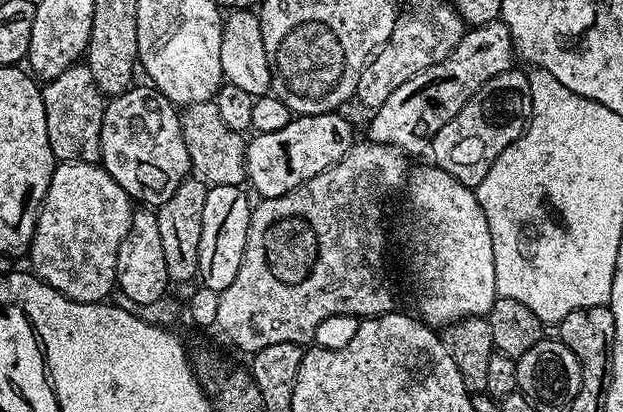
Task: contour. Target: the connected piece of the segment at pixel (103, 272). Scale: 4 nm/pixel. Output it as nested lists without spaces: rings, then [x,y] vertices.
[[[78,160],[58,161],[42,200],[42,207],[38,210],[38,222],[28,250],[31,265],[29,268],[34,276],[60,291],[68,299],[84,303],[105,302],[109,298],[106,296],[110,289],[112,293],[116,285],[116,255],[120,251],[124,235],[128,235],[131,212],[132,199],[101,164]]]

